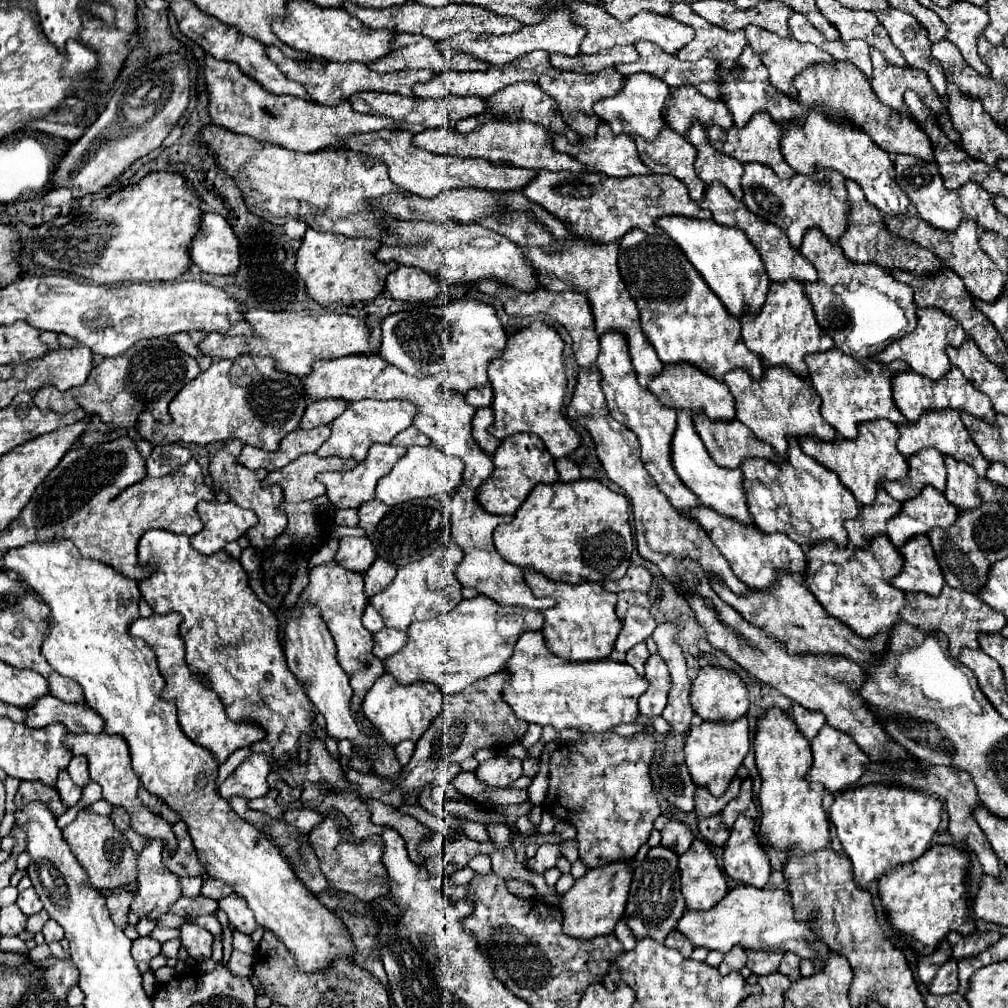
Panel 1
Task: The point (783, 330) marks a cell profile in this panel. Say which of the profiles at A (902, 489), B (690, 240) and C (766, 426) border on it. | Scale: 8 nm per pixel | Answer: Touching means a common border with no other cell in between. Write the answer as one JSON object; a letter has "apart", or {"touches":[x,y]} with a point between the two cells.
{"A":"apart","B":{"touches":[761,307]},"C":{"touches":[788,369]}}

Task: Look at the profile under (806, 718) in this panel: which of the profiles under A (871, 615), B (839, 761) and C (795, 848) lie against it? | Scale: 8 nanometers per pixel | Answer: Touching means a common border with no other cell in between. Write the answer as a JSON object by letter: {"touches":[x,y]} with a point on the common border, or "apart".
{"A":"apart","B":{"touches":[818,732]},"C":{"touches":[799,729]}}

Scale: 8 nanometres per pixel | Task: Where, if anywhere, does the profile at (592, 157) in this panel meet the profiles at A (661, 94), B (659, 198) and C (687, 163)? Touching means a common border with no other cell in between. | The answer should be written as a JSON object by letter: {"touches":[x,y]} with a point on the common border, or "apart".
{"A":{"touches":[613,131]},"B":{"touches":[616,176]},"C":{"touches":[640,156]}}

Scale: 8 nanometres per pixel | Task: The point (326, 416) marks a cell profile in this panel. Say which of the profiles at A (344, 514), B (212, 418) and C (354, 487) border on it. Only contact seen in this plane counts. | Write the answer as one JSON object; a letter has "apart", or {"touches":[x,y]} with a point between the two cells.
{"A":"apart","B":{"touches":[304,413]},"C":"apart"}

